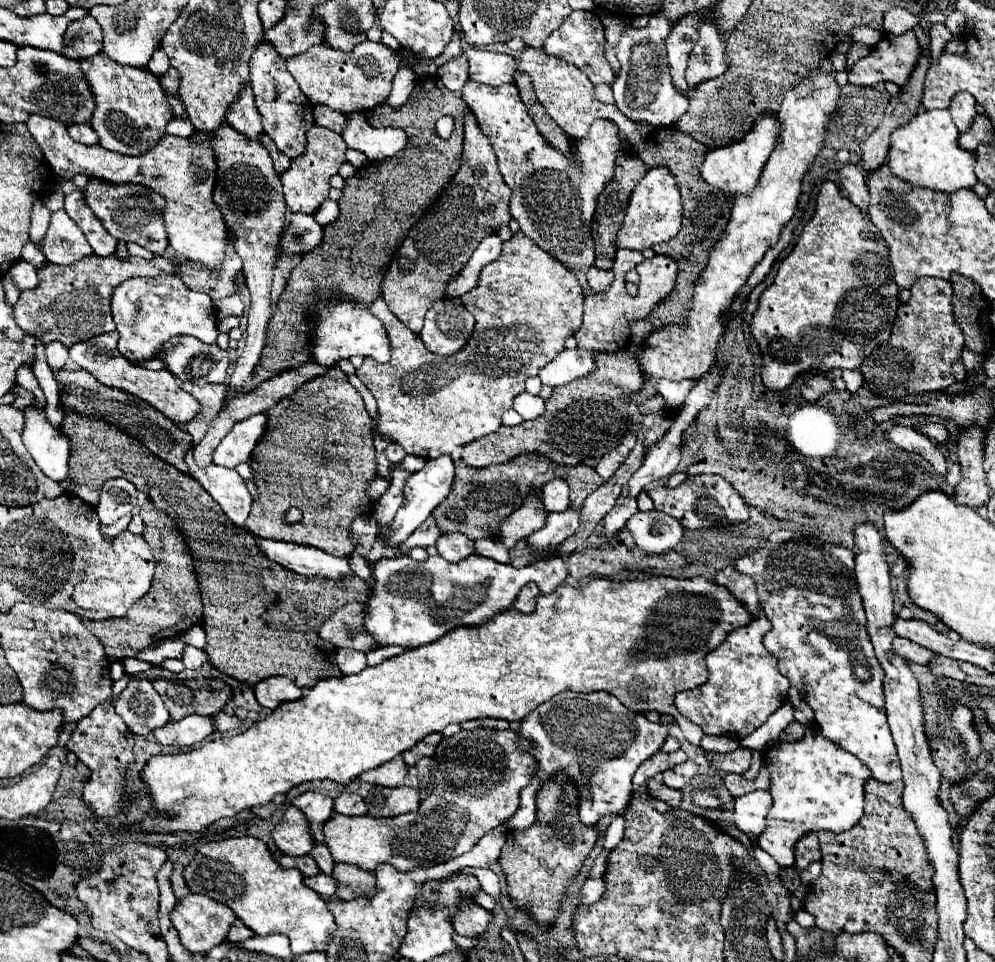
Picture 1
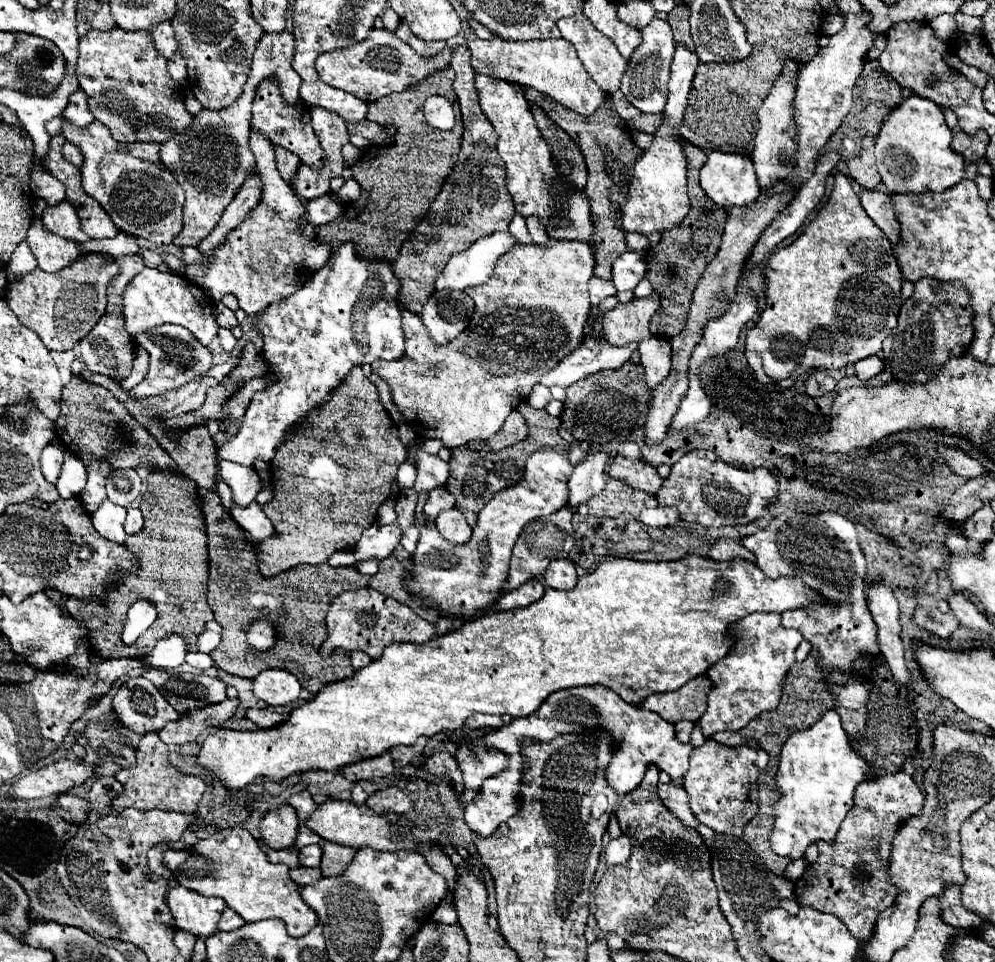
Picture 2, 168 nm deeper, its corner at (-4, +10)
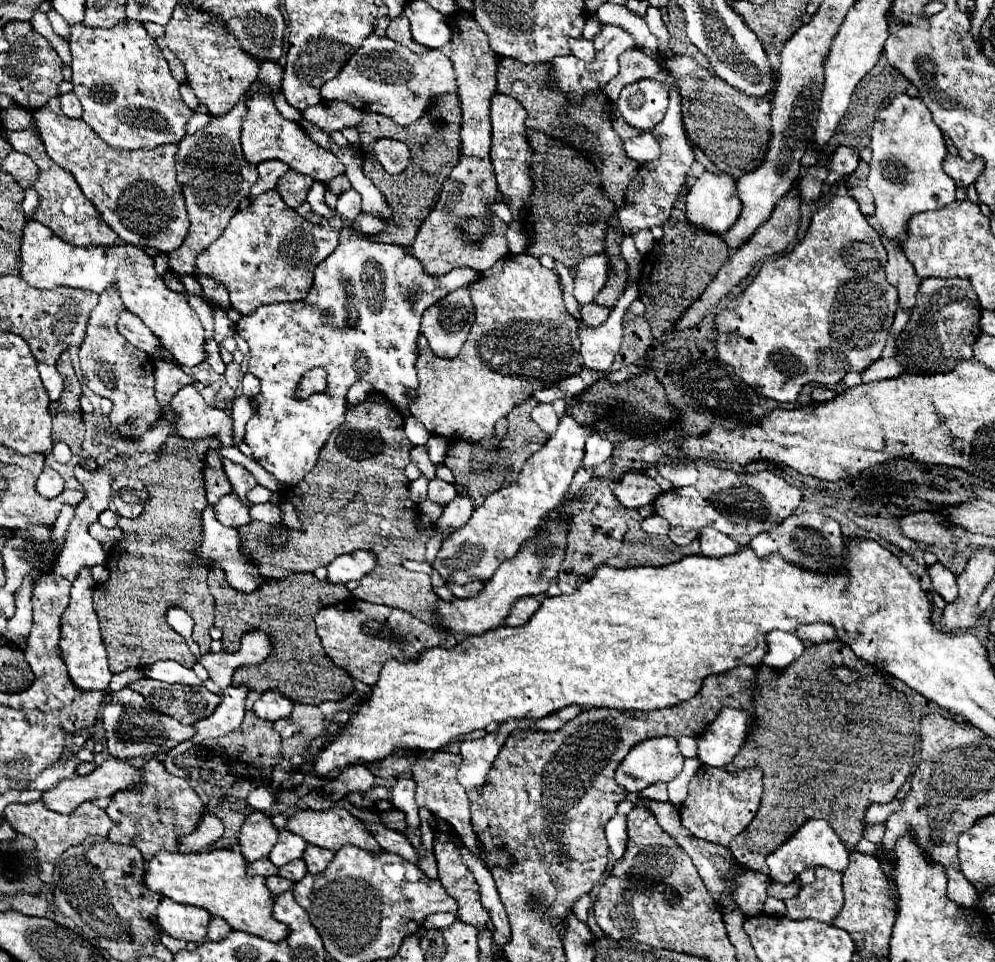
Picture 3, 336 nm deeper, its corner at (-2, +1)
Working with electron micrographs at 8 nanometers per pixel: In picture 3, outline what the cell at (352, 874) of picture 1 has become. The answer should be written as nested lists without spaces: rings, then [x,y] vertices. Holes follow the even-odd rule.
[[[307,846],[305,850],[305,864],[307,864],[307,870],[311,874],[321,874],[323,870],[327,870],[329,862],[333,860],[333,852],[331,850],[325,850],[325,848],[319,848],[319,846]]]

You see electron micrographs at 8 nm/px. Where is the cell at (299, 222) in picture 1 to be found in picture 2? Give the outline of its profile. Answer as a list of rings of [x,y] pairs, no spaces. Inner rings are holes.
[[[331,193],[307,201],[307,221],[313,225],[325,225],[343,215],[343,205],[333,199]]]

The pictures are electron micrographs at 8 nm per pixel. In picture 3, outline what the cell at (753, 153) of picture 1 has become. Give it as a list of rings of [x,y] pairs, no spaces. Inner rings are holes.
[[[705,170],[695,180],[695,184],[691,186],[691,190],[687,194],[687,220],[695,226],[709,230],[709,232],[715,232],[715,234],[727,232],[735,224],[739,214],[741,214],[741,202],[737,196],[735,178],[729,178],[729,174]]]

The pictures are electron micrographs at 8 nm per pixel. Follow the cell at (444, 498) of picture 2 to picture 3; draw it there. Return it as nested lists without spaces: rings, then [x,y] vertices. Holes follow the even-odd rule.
[[[433,478],[433,480],[429,482],[429,492],[427,492],[427,498],[429,498],[431,502],[439,504],[441,508],[443,508],[443,506],[447,506],[447,502],[451,502],[455,496],[457,496],[457,494],[455,494],[453,484],[443,482],[443,480],[439,480],[439,478]]]

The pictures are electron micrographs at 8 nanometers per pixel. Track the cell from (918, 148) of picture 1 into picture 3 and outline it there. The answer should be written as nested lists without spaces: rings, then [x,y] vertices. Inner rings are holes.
[[[901,94],[893,102],[889,102],[879,114],[871,130],[871,150],[873,158],[869,162],[871,172],[867,176],[867,186],[875,196],[875,218],[881,226],[881,232],[887,238],[901,240],[905,236],[907,220],[917,214],[917,212],[927,212],[927,210],[937,210],[955,200],[955,182],[953,178],[943,170],[943,160],[947,156],[947,146],[945,138],[939,130],[939,126],[933,122],[931,110],[919,100],[911,98],[907,94]]]

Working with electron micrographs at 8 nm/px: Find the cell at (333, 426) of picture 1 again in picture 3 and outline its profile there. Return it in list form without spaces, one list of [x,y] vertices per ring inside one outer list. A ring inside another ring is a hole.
[[[377,392],[377,398],[375,398],[375,396],[367,396],[367,398],[365,398],[363,402],[359,402],[357,406],[347,406],[345,422],[343,422],[341,426],[337,426],[337,428],[331,432],[331,436],[329,436],[329,440],[325,442],[323,450],[319,450],[319,462],[315,464],[315,470],[311,470],[297,486],[293,486],[293,488],[291,488],[291,486],[289,486],[289,488],[279,488],[279,492],[277,492],[283,502],[291,502],[291,504],[295,506],[297,516],[299,516],[299,520],[301,520],[301,528],[299,528],[299,530],[287,528],[287,530],[291,530],[291,542],[287,542],[287,546],[283,546],[283,550],[267,550],[267,546],[263,546],[263,542],[259,542],[259,534],[267,534],[267,530],[271,530],[271,524],[265,524],[265,522],[251,522],[251,524],[239,528],[239,534],[243,534],[243,546],[247,546],[247,550],[251,550],[251,554],[255,554],[255,562],[259,562],[259,570],[263,570],[263,574],[267,574],[267,580],[283,580],[283,578],[287,578],[287,576],[291,576],[291,574],[313,572],[313,570],[317,570],[319,566],[327,566],[327,564],[329,564],[331,560],[335,560],[337,556],[355,552],[355,550],[359,550],[359,548],[375,550],[375,554],[377,554],[377,568],[374,568],[367,576],[360,580],[361,585],[353,591],[353,596],[355,598],[357,597],[357,600],[365,600],[365,602],[387,604],[387,606],[391,606],[391,608],[401,608],[401,610],[405,610],[405,612],[411,612],[411,614],[413,614],[415,618],[419,618],[421,622],[427,622],[429,626],[435,626],[437,630],[447,630],[445,626],[441,626],[441,620],[437,618],[437,608],[435,608],[435,606],[437,606],[439,598],[437,598],[437,594],[433,592],[433,586],[431,586],[429,576],[409,572],[409,570],[405,570],[405,568],[401,566],[401,562],[403,562],[405,558],[409,558],[409,560],[425,560],[425,544],[427,544],[427,540],[433,536],[433,534],[423,534],[423,532],[419,532],[419,530],[415,528],[415,524],[413,524],[415,518],[419,516],[419,508],[409,500],[409,482],[407,482],[407,478],[405,478],[405,474],[403,474],[405,466],[409,464],[409,450],[411,450],[411,448],[413,448],[413,444],[407,440],[407,436],[405,436],[405,432],[403,432],[403,414],[399,414],[399,410],[395,410],[395,406],[391,406],[391,402],[387,402],[387,398],[383,398],[383,394]]]

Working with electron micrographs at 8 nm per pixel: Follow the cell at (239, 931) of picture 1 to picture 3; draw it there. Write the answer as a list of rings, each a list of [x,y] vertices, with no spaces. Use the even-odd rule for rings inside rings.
[[[213,916],[211,922],[209,922],[209,934],[207,934],[207,940],[223,940],[227,934],[231,932],[231,926],[219,918],[219,916]]]

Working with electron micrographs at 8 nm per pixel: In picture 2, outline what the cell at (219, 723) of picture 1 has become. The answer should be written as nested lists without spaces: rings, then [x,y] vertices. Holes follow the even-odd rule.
[[[267,707],[267,709],[249,709],[247,719],[257,723],[261,729],[273,729],[281,725],[287,719],[287,715],[281,715],[273,707]]]

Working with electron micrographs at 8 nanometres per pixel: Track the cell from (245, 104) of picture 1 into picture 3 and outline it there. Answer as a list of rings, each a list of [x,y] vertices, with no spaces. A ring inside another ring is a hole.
[[[267,190],[257,200],[253,200],[249,206],[237,210],[237,214],[231,218],[221,238],[215,240],[203,254],[199,254],[197,264],[195,264],[195,276],[211,276],[219,284],[223,284],[229,292],[231,306],[243,316],[243,314],[251,314],[251,310],[257,310],[259,306],[303,300],[313,284],[315,266],[323,262],[329,254],[333,254],[337,244],[339,244],[337,230],[307,222],[305,218],[297,214],[297,210],[291,210],[283,202],[277,190]]]

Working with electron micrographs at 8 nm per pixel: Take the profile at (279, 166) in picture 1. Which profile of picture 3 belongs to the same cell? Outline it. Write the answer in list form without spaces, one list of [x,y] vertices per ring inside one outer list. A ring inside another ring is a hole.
[[[289,168],[287,174],[283,174],[283,178],[279,178],[277,190],[279,190],[281,198],[287,202],[287,206],[297,208],[301,202],[305,202],[311,184],[313,184],[311,178],[303,176],[303,174],[297,174],[295,170]]]

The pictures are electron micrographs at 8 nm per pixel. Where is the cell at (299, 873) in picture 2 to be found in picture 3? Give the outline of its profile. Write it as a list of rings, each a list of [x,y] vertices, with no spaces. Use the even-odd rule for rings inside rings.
[[[269,876],[269,878],[267,878],[267,888],[269,888],[275,896],[281,896],[281,894],[293,890],[293,886],[295,886],[295,882],[291,882],[291,880],[287,880],[287,878],[279,878],[279,876]]]

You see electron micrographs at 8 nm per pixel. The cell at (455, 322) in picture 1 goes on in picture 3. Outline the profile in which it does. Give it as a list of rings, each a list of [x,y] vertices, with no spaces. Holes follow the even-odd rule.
[[[465,286],[447,294],[423,314],[421,334],[439,358],[455,358],[467,340],[473,320],[475,310],[469,298],[469,286]]]

